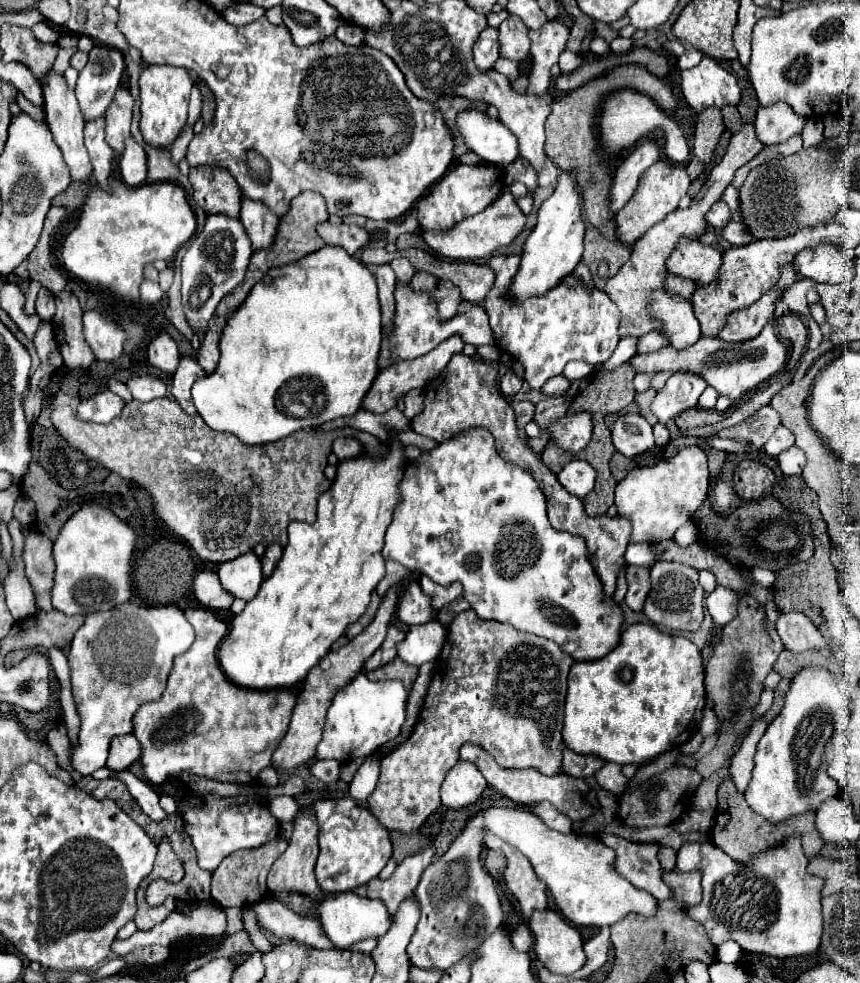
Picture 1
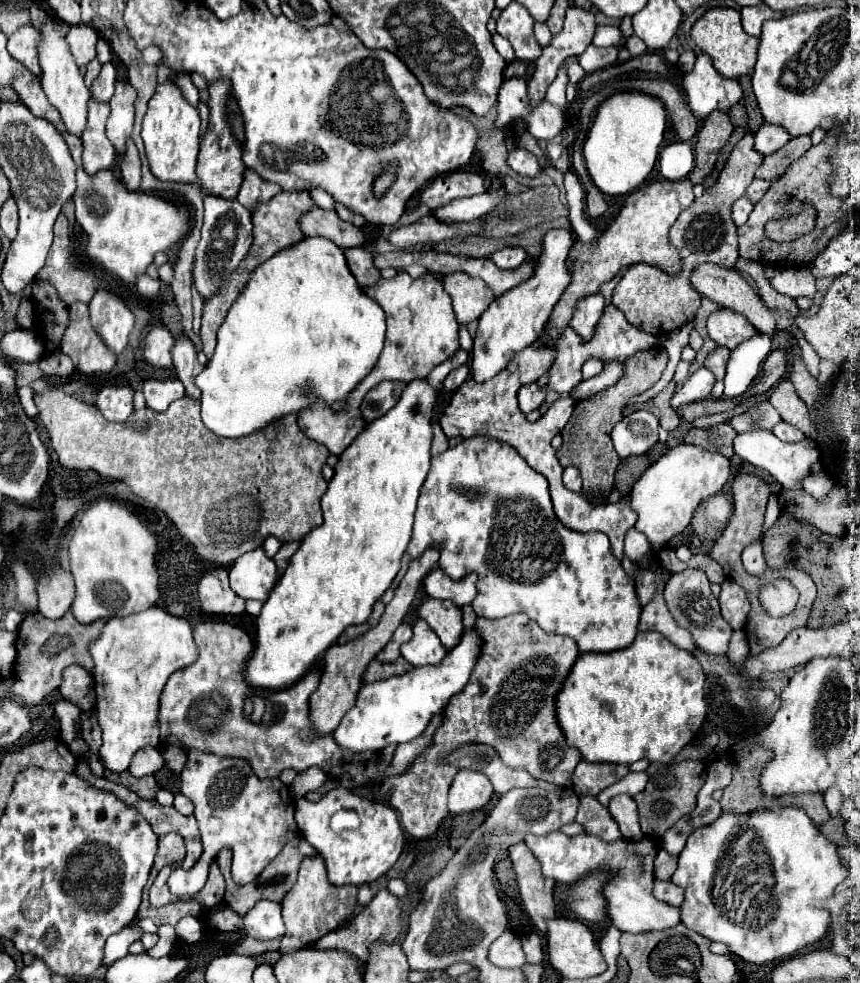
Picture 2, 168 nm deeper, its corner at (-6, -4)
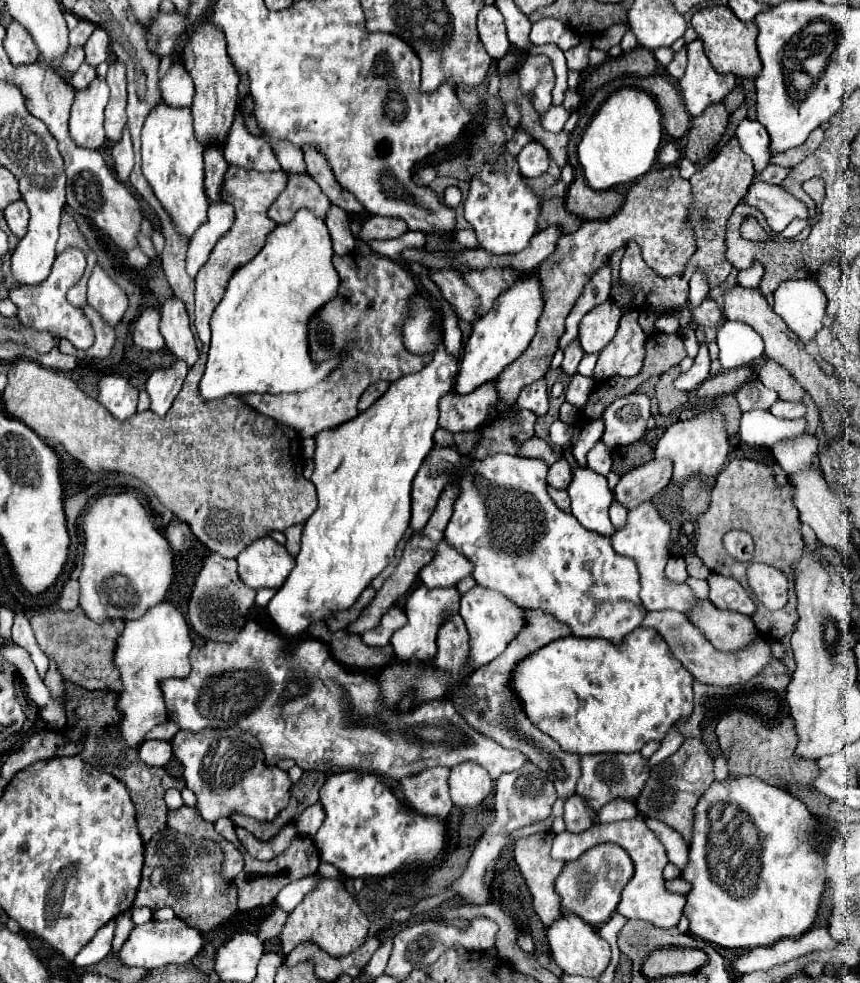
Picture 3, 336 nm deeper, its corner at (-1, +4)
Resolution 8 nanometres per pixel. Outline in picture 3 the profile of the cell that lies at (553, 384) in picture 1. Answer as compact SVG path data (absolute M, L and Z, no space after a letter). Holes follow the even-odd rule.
M625 313L619 319L619 327L615 337L607 347L599 351L599 361L595 367L595 379L611 379L611 377L633 377L641 371L645 359L645 341L647 335L637 323L635 313Z

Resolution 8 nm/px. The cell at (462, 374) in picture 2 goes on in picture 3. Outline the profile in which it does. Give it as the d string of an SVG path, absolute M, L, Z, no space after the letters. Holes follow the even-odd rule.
M417 293L411 299L409 317L405 319L401 333L403 345L413 355L433 355L433 359L413 375L405 375L389 385L389 391L381 395L369 409L359 413L355 419L333 427L331 431L321 431L315 435L313 463L315 471L311 483L317 489L319 507L307 519L301 539L301 551L295 557L295 569L287 577L281 589L267 605L267 611L283 637L293 639L307 631L309 623L325 619L333 611L343 611L355 603L361 591L377 577L395 557L395 547L401 541L411 519L411 483L421 467L427 453L433 449L433 433L439 419L439 399L453 389L455 377L459 373L459 359L445 351L443 331L433 327L435 311L431 309L431 299L425 293Z

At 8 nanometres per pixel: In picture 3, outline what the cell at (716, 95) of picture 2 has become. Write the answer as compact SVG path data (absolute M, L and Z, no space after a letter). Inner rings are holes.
M699 39L687 43L687 69L679 81L681 95L687 111L699 117L705 107L723 101L723 97L735 87L735 75L719 75L703 51Z

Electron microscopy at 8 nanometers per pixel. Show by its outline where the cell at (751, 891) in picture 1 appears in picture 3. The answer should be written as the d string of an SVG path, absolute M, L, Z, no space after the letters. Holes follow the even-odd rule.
M755 775L715 781L695 807L695 835L689 847L689 865L681 875L693 885L685 905L689 931L695 937L729 949L753 949L759 945L773 945L781 939L795 939L803 935L803 931L807 931L817 917L825 889L825 859L811 841L813 829L815 821L803 801L791 797L779 787L761 781ZM713 807L723 807L721 819L711 817ZM747 839L757 839L757 875L723 875L723 869L725 865L729 869L729 857L735 851L741 849L741 853L755 853L755 845L747 845Z

